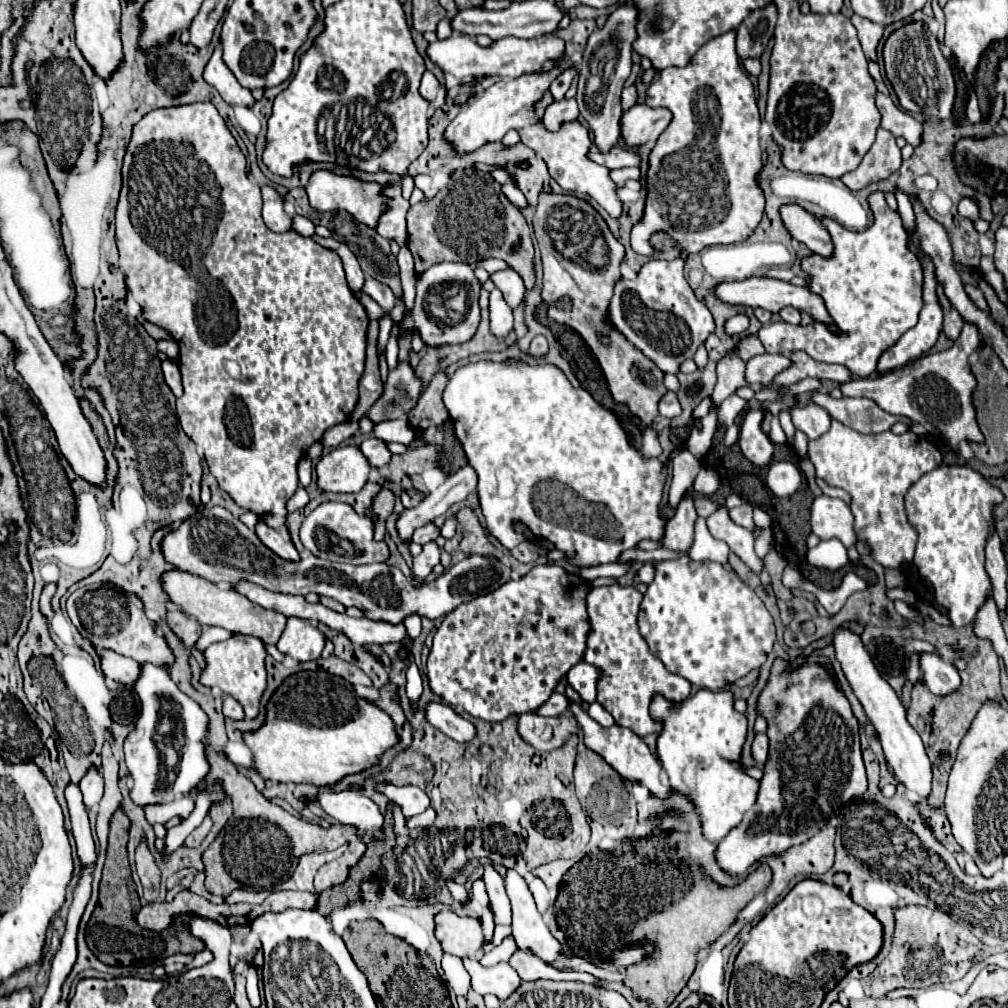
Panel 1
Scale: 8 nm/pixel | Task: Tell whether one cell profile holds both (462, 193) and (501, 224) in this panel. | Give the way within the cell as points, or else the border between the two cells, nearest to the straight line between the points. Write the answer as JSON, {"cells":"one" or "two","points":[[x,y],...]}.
{"cells":"one","points":[[487,223]]}

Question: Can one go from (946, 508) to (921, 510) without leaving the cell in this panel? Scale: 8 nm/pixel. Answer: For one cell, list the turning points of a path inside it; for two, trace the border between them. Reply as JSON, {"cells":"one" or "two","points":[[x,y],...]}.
{"cells":"one","points":[[926,505]]}

